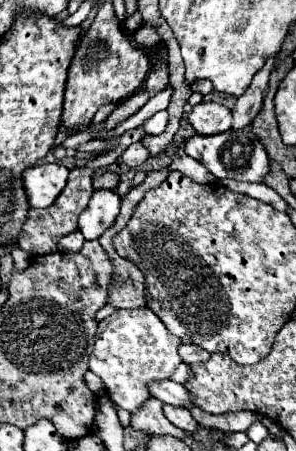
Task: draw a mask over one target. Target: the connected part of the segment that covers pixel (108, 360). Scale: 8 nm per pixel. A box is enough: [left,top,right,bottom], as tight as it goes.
[89,308,181,412]

